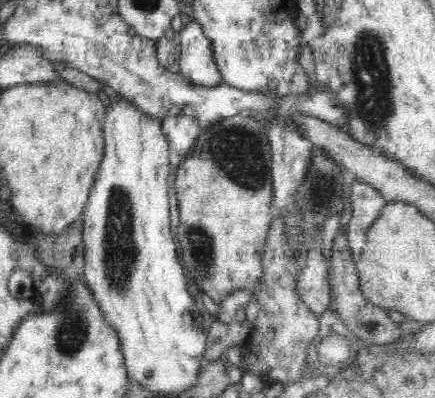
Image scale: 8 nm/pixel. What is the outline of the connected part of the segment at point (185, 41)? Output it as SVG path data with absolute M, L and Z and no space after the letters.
M193 21L182 26L180 34L179 73L193 84L216 87L223 83L223 77L212 55L212 40L206 36L202 25Z

